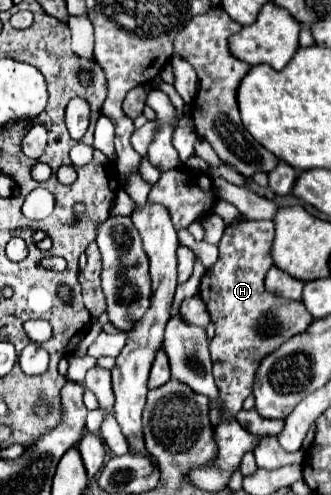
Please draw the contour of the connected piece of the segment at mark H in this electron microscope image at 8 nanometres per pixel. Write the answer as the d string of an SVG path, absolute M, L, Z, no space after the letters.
M244 220L228 226L218 244L220 258L202 278L200 298L204 300L212 322L216 322L216 336L210 340L210 354L220 400L218 406L212 404L212 428L216 428L222 418L236 418L244 398L252 394L252 382L260 360L276 350L284 340L310 326L310 314L300 302L264 290L264 276L268 268L272 268L272 238L274 224L268 220Z

